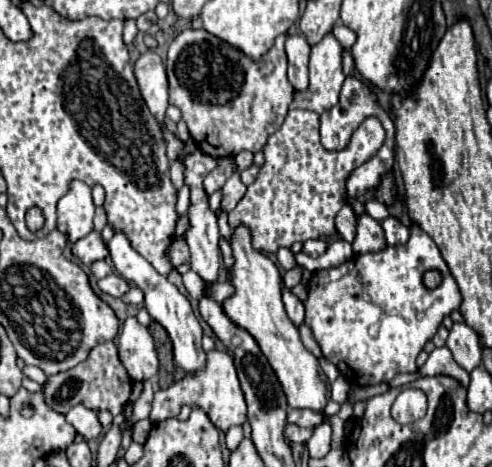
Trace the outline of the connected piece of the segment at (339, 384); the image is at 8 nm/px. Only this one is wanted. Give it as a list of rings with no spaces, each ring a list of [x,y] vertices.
[[[340,375],[334,383],[332,383],[332,401],[338,401],[338,403],[344,403],[346,401],[346,397],[348,397],[348,389],[350,389],[350,385],[348,385],[348,381]]]

